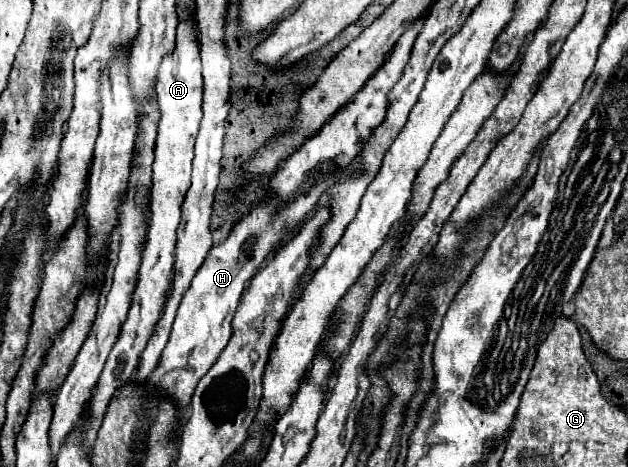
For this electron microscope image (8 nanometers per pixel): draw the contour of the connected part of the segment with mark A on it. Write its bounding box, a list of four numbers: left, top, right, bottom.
[85,21,203,447]

